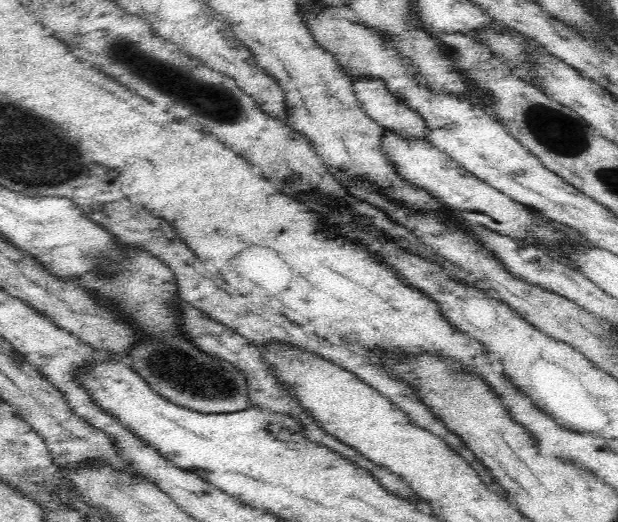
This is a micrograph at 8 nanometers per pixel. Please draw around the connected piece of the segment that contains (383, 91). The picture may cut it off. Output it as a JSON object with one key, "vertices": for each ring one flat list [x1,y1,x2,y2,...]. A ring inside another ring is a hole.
{"vertices":[[352,77,352,90,360,108,387,132,402,140,429,140,422,115,409,109,390,93,386,82,370,77]]}

